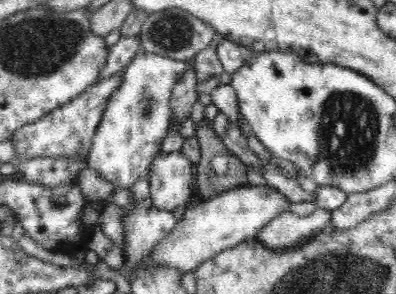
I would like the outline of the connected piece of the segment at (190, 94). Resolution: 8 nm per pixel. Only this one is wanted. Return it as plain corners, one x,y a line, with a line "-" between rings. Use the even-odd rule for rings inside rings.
188,59
186,64
188,64
188,69
184,71
183,79
176,83
171,98
171,110
173,113
171,129
174,133
178,133
182,121
190,117
192,105
198,100
197,86
199,83
198,78
196,78
195,65
193,65
192,59

